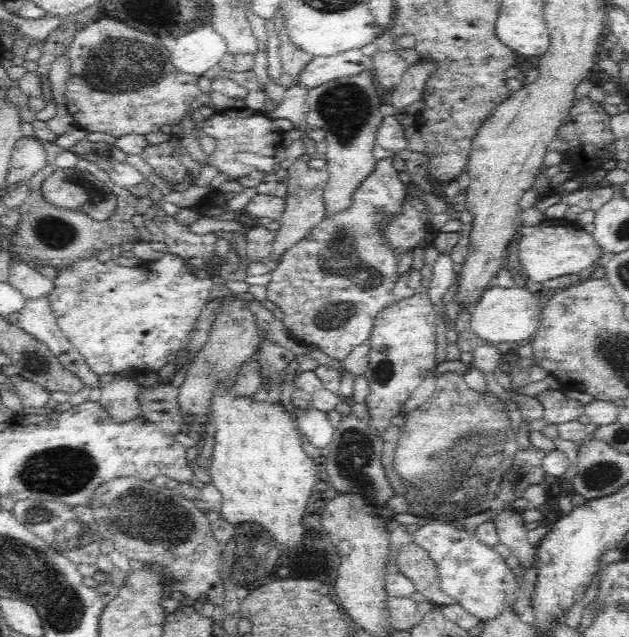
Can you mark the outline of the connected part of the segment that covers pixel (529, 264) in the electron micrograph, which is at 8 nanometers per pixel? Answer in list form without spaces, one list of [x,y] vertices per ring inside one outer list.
[[[546,218],[536,226],[520,226],[516,237],[519,239],[518,255],[523,271],[535,283],[555,279],[561,275],[591,271],[597,266],[604,252],[593,234],[585,232],[577,222],[565,219]]]

